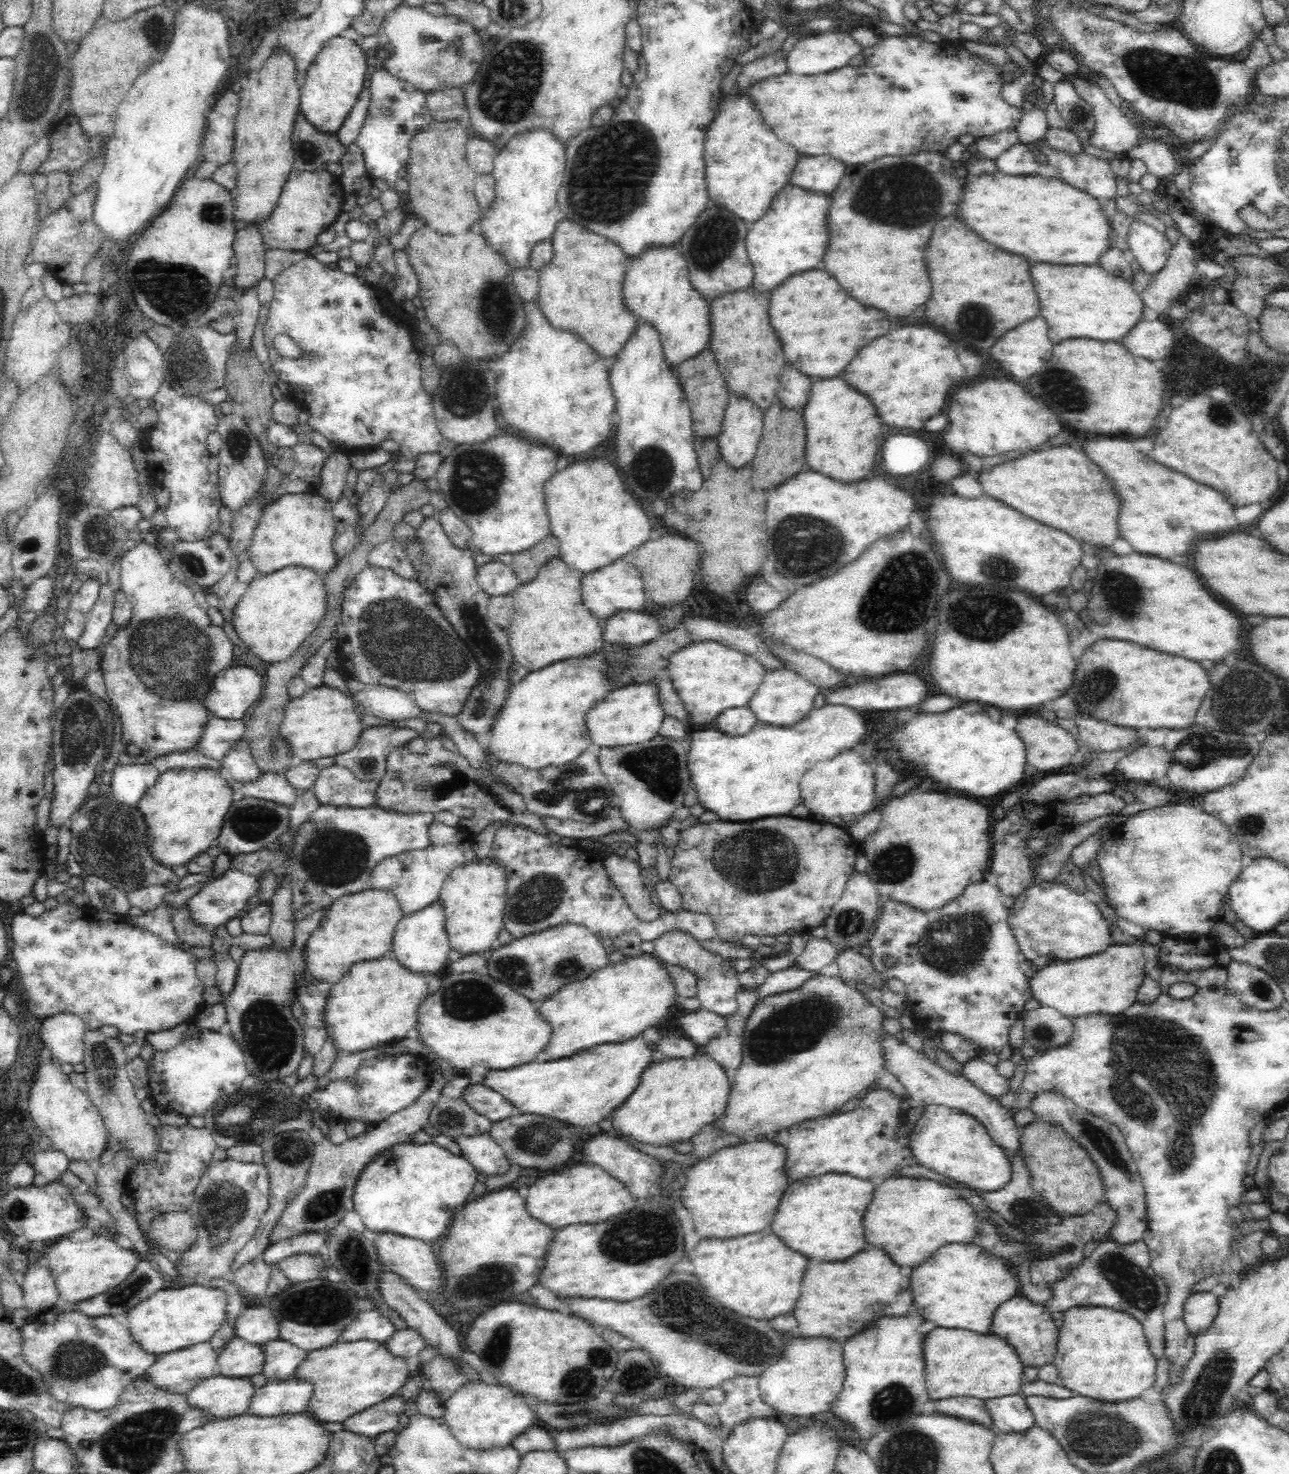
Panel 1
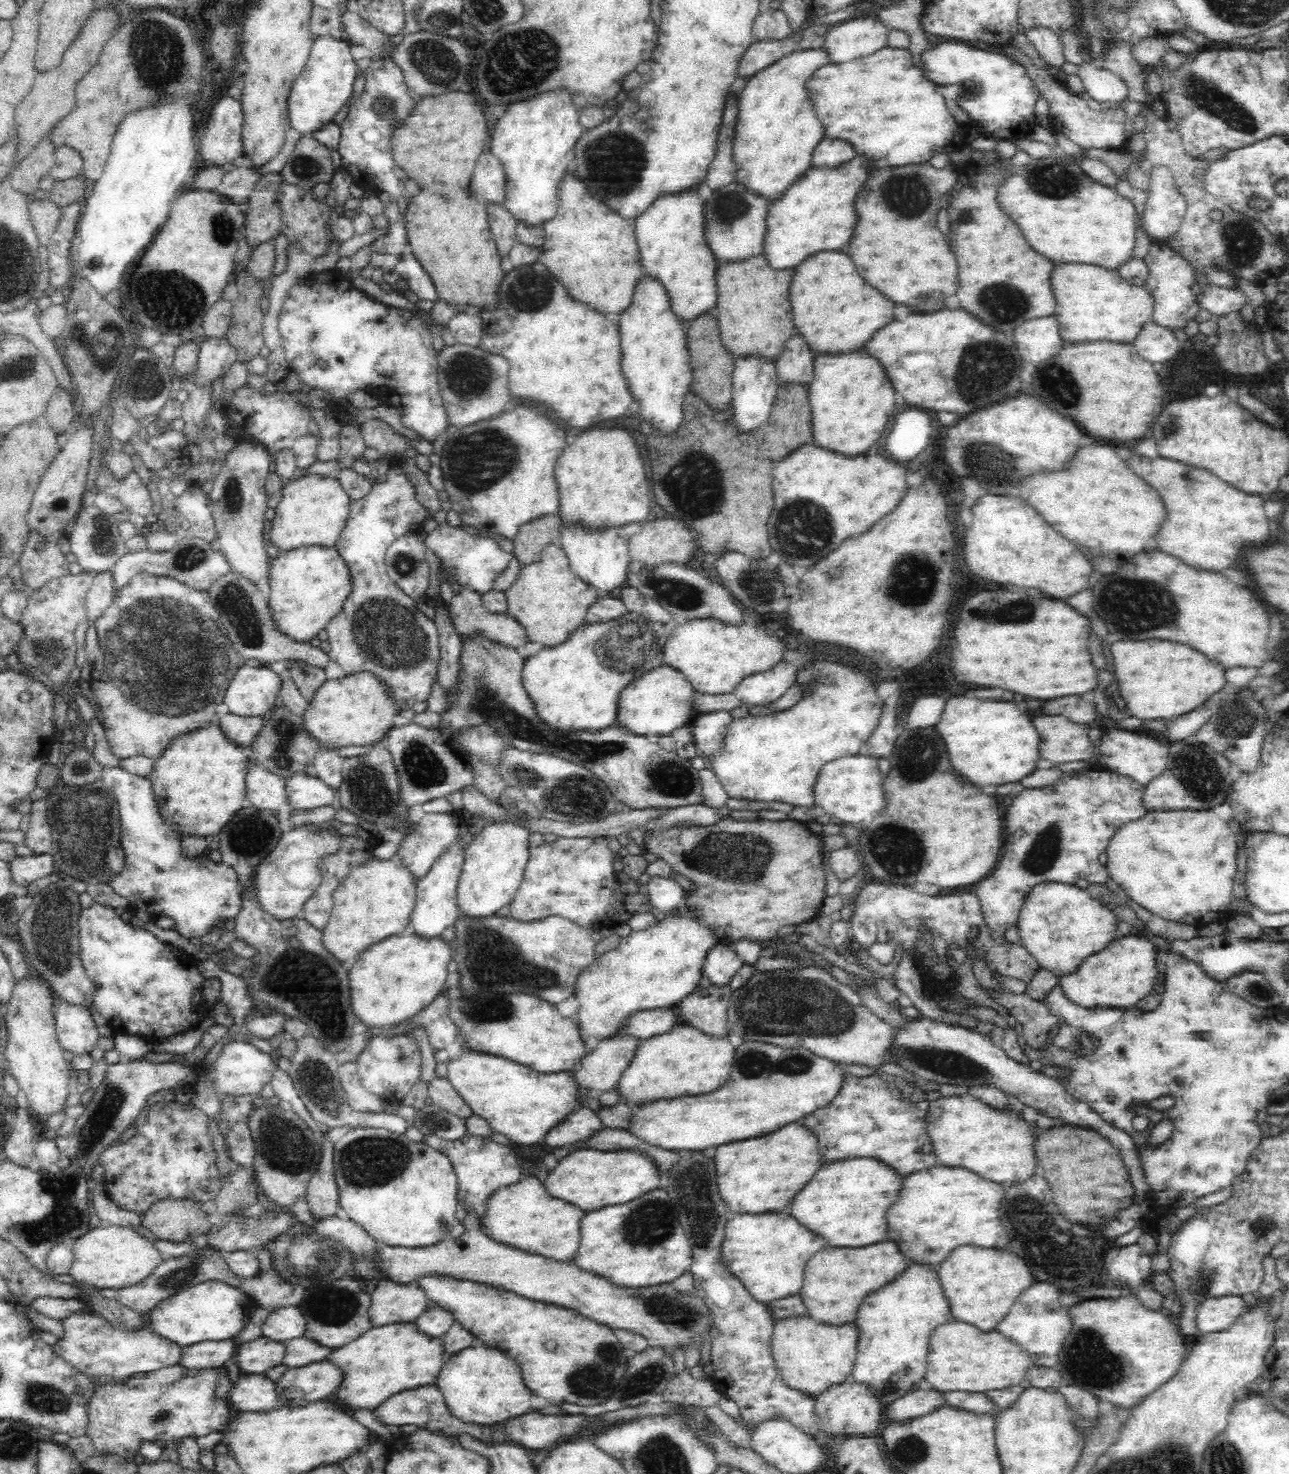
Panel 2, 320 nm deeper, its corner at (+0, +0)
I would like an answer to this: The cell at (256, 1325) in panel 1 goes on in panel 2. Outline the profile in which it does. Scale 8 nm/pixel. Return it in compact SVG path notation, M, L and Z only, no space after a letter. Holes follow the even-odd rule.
M297 1306L276 1307L272 1309L264 1322L259 1326L264 1338L283 1343L284 1341L302 1337L306 1319L300 1314Z

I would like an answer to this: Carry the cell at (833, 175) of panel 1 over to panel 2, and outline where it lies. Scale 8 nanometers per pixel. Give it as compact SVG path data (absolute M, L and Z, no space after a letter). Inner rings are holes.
M824 138L818 148L812 151L811 166L814 168L838 168L848 164L856 156L854 148L842 140Z

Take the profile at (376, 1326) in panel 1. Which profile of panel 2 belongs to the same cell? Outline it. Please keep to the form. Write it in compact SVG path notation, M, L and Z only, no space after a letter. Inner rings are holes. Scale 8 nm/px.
M382 1280L371 1290L368 1307L372 1327L414 1322L428 1307L426 1295L412 1281L408 1286L392 1280Z

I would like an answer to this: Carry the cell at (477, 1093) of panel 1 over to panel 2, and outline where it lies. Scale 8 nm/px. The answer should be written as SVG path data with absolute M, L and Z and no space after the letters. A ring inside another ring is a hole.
M435 1077L431 1080L428 1084L428 1096L429 1103L438 1105L460 1118L468 1119L475 1115L472 1107L464 1101L448 1077Z

